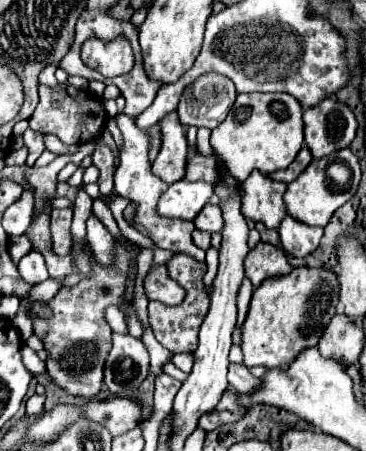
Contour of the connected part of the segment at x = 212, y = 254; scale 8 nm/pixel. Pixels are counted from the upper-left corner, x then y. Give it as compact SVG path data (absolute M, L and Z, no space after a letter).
M212 246L207 249L205 258L205 262L207 264L207 273L204 275L203 282L208 292L211 289L213 280L217 273L219 263L218 257L219 253L217 249Z

